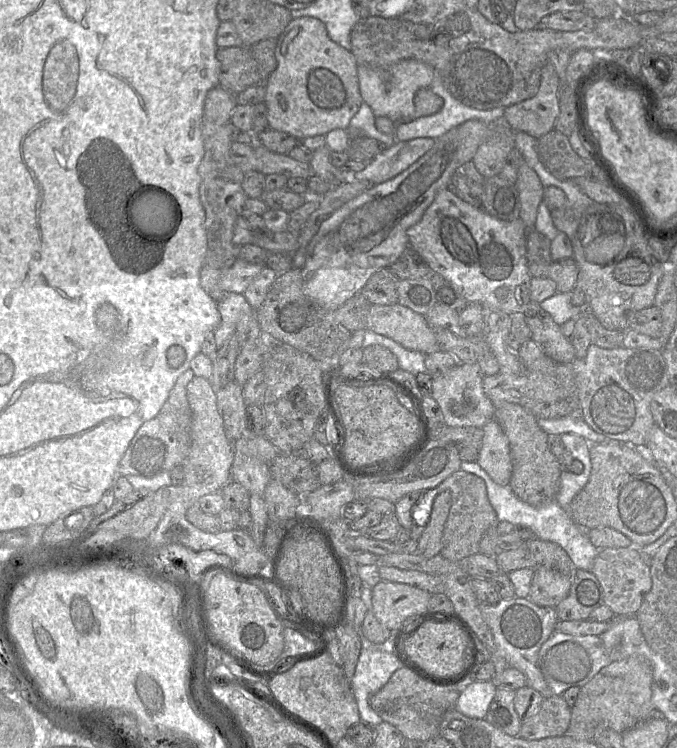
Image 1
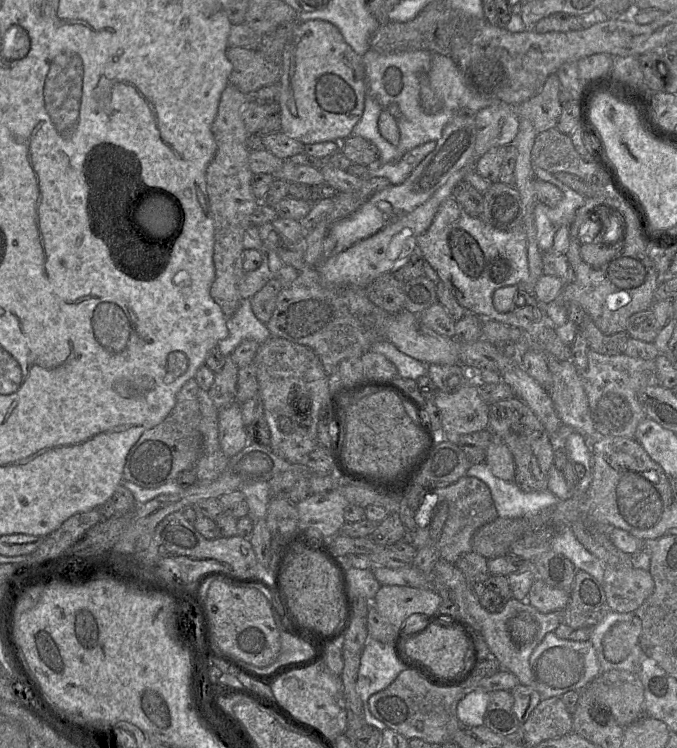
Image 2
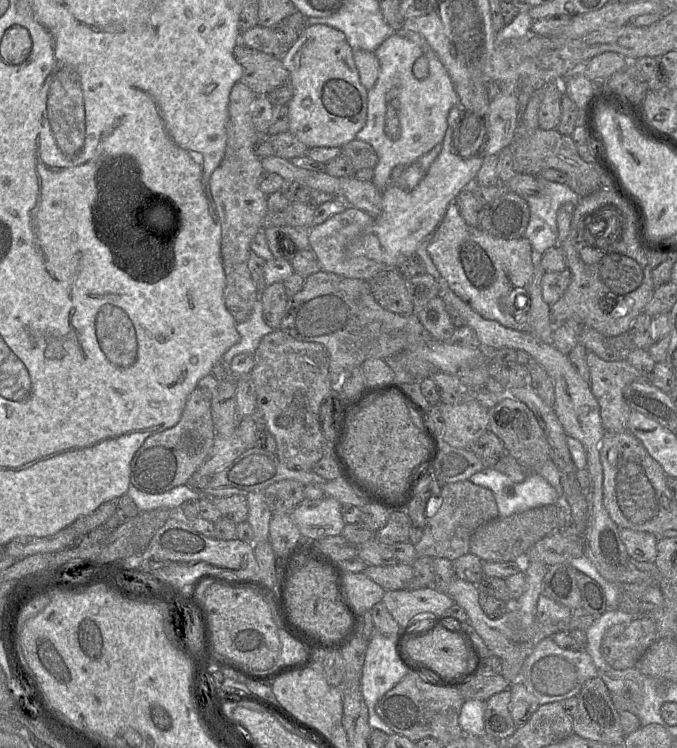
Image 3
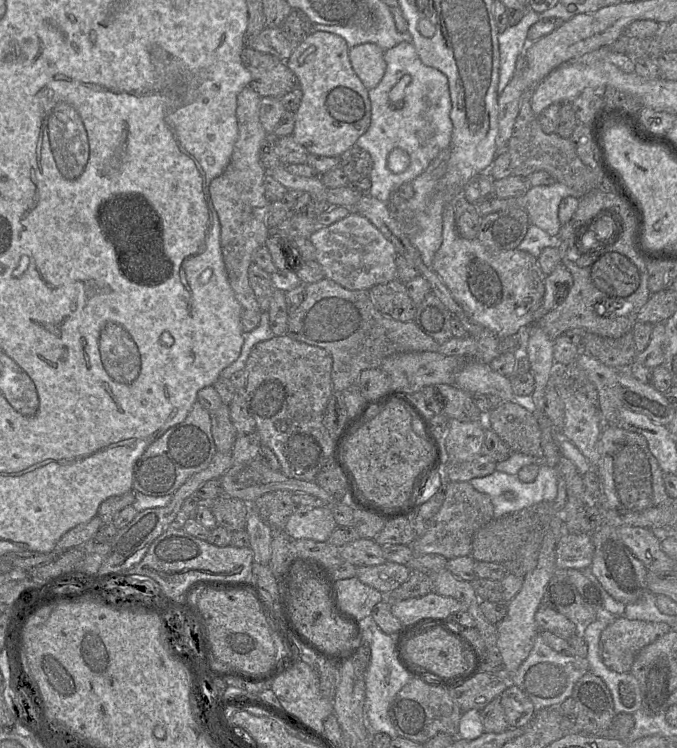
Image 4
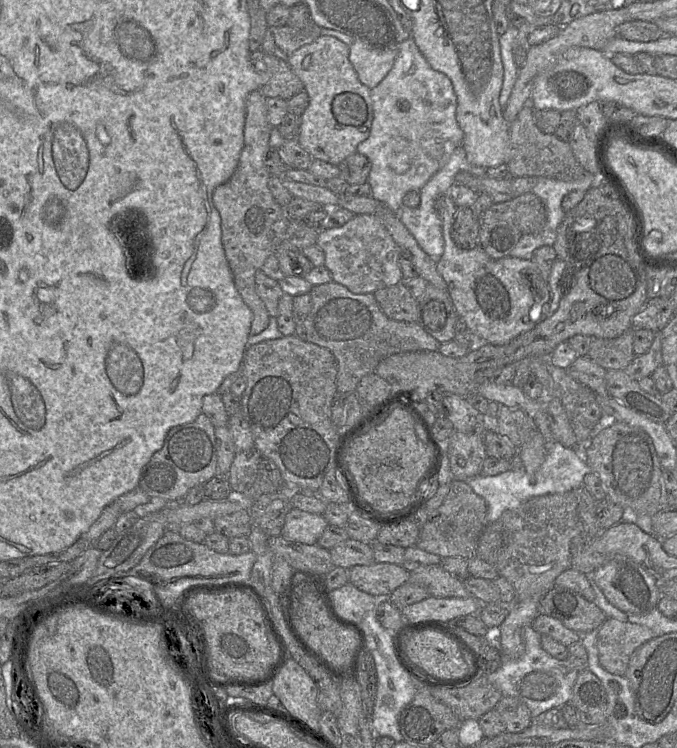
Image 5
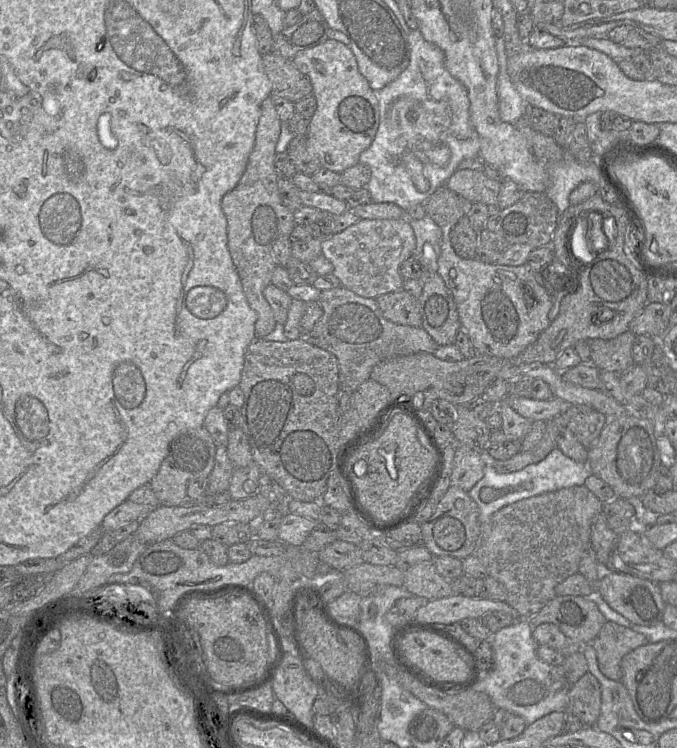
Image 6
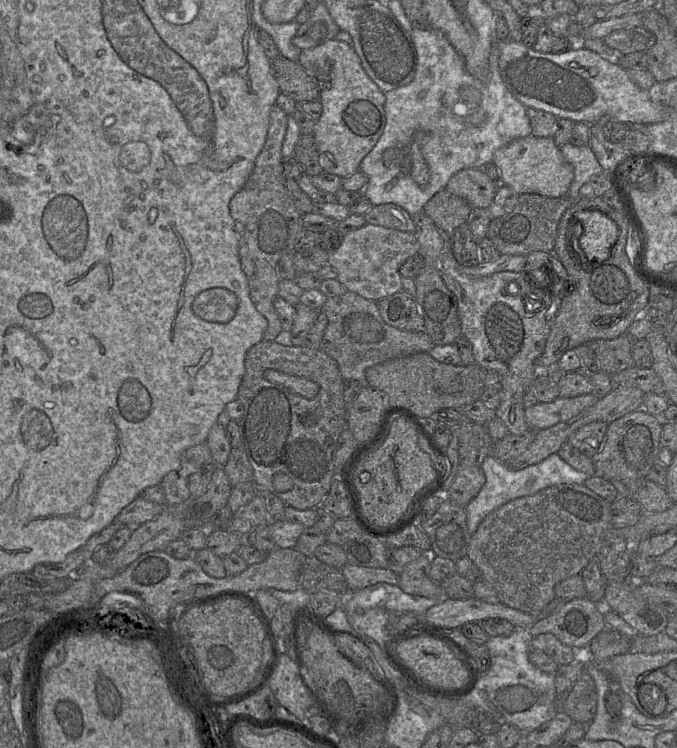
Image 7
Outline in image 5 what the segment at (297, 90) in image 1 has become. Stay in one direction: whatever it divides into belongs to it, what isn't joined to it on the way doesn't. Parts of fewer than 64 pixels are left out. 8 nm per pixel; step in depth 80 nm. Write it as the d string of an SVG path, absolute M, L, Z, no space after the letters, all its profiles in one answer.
M321 35L313 42L297 49L287 60L292 71L304 85L309 105L300 116L300 132L297 141L313 159L339 166L348 156L357 152L359 143L370 135L374 118L371 89L365 86L349 60L349 46L333 36Z

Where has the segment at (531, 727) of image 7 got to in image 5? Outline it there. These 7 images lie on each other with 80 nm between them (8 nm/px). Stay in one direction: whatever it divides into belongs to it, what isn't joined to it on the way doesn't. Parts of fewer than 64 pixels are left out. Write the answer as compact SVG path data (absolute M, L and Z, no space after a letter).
M528 625L523 629L525 652L518 659L510 659L502 655L500 667L491 675L483 675L489 679L506 697L514 697L524 703L533 720L551 709L561 709L570 702L572 689L579 672L570 667L567 660L561 661L550 656L541 646L541 635Z

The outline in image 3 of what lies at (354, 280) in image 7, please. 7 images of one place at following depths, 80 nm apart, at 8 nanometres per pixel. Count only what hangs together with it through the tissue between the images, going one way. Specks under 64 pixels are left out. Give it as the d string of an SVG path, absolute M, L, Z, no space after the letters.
M348 205L343 212L331 216L319 225L312 226L308 234L309 245L317 258L321 270L347 278L369 281L379 272L389 269L383 263L365 256L351 257L347 255L348 242L359 236L367 227L370 227L373 222L374 219L369 214Z

